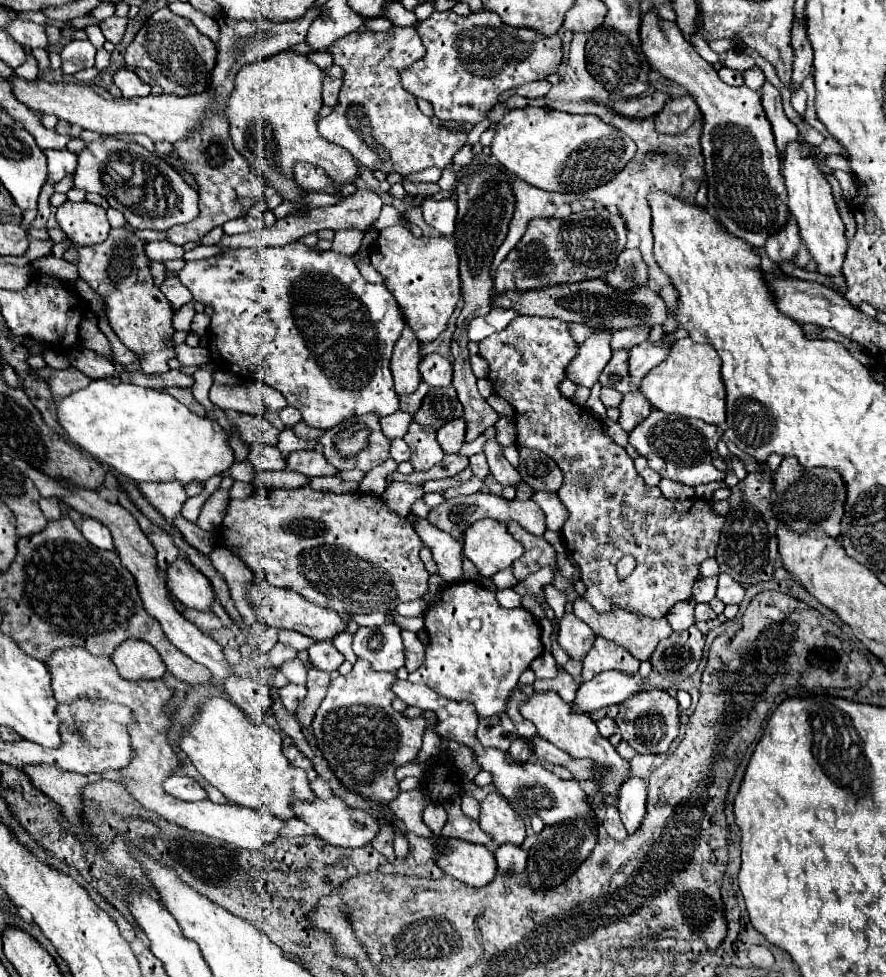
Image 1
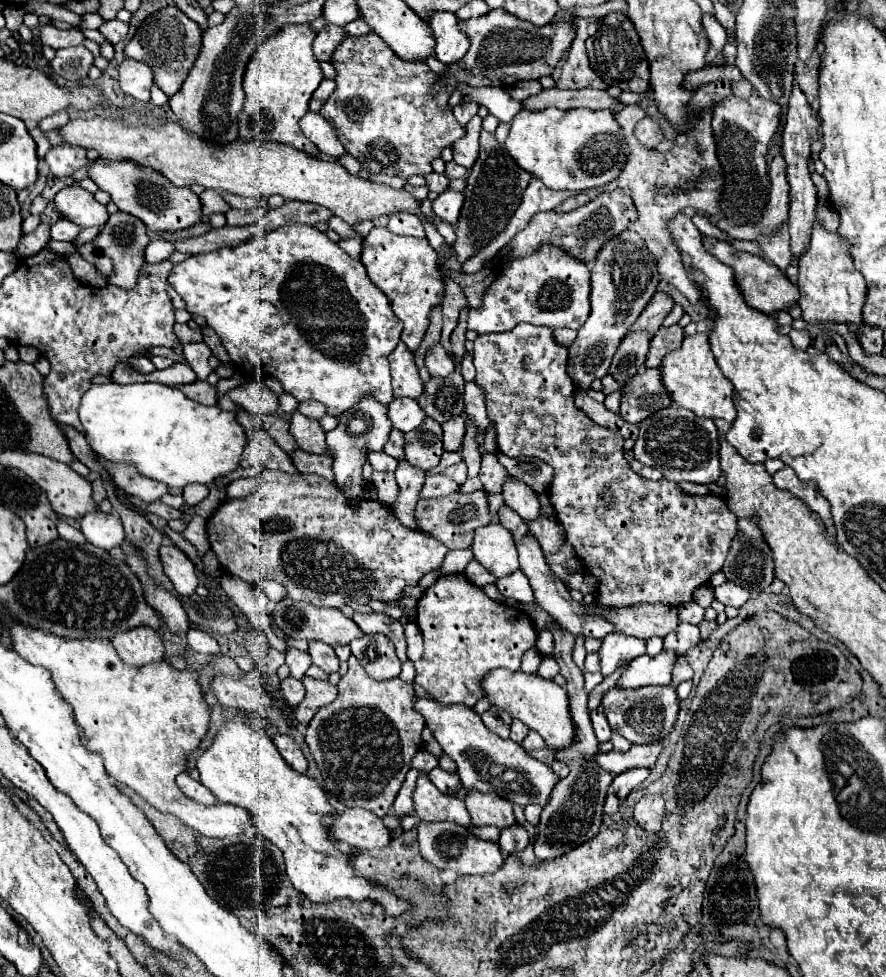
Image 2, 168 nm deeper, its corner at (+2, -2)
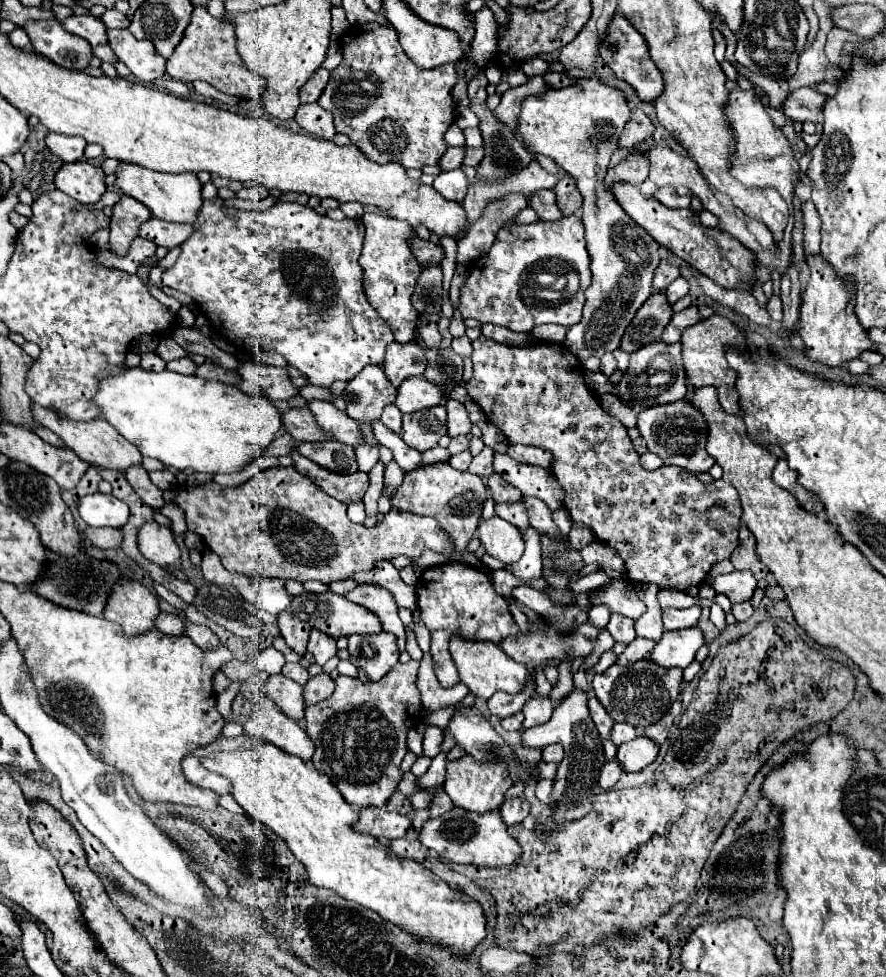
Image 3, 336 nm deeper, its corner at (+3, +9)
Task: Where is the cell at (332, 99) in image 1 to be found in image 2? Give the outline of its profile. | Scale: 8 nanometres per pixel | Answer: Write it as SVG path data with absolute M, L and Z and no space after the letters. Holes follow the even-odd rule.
M322 80L322 84L316 88L316 92L312 94L312 98L310 98L310 110L312 112L318 112L320 108L322 108L322 104L328 100L328 96L332 94L332 90L334 90L334 82L332 80Z

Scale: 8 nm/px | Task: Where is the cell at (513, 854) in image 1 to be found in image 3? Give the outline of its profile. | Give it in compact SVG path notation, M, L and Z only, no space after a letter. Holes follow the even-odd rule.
M519 797L519 799L507 799L501 805L501 819L511 827L511 825L519 825L525 817L529 815L529 803Z

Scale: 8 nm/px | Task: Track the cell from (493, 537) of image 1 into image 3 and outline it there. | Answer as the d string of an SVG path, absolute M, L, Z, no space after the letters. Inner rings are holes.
M493 515L491 519L481 519L477 527L477 535L487 555L503 561L515 563L523 555L523 537L521 533L501 517Z

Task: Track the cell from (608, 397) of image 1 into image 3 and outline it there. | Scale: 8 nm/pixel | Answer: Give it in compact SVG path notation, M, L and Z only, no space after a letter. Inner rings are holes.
M613 353L603 355L603 357L601 357L601 373L603 373L605 377L611 377L611 375L615 373L615 369L617 369L617 361L615 361Z

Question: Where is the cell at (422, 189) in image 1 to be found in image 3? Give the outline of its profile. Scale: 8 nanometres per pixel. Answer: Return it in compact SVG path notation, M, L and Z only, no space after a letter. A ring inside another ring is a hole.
M449 147L445 155L439 159L439 169L441 171L459 169L461 163L463 163L463 147Z

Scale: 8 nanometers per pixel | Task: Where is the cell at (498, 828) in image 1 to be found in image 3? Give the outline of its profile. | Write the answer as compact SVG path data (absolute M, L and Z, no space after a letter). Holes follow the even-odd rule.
M469 755L447 763L447 781L443 785L445 793L453 799L455 807L463 807L475 813L497 811L499 805L505 801L505 791L513 785L509 771L503 765L477 765Z

